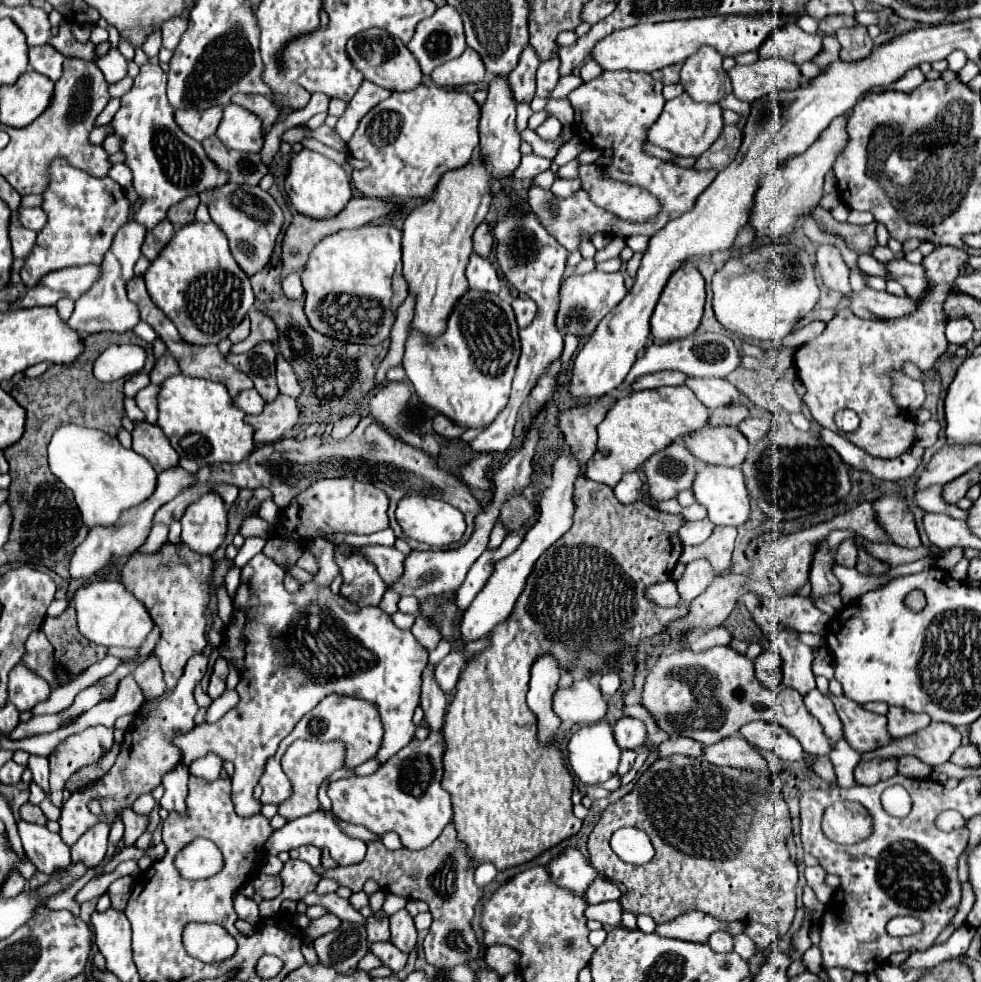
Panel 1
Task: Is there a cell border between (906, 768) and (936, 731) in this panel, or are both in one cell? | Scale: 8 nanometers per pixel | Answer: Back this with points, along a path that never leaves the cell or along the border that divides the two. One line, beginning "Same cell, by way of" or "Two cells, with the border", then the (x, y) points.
Two cells, with the border (897, 759), (905, 755), (912, 755), (916, 758), (919, 758), (922, 762), (924, 762), (924, 764), (929, 764), (932, 767)

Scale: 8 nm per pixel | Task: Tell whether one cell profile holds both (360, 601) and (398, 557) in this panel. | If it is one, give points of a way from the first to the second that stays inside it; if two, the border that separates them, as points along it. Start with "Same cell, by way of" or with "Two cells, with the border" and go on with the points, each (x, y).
Two cells, with the border (336, 550), (344, 554), (356, 553), (362, 555), (375, 566), (379, 577), (382, 577), (382, 580), (387, 585)

